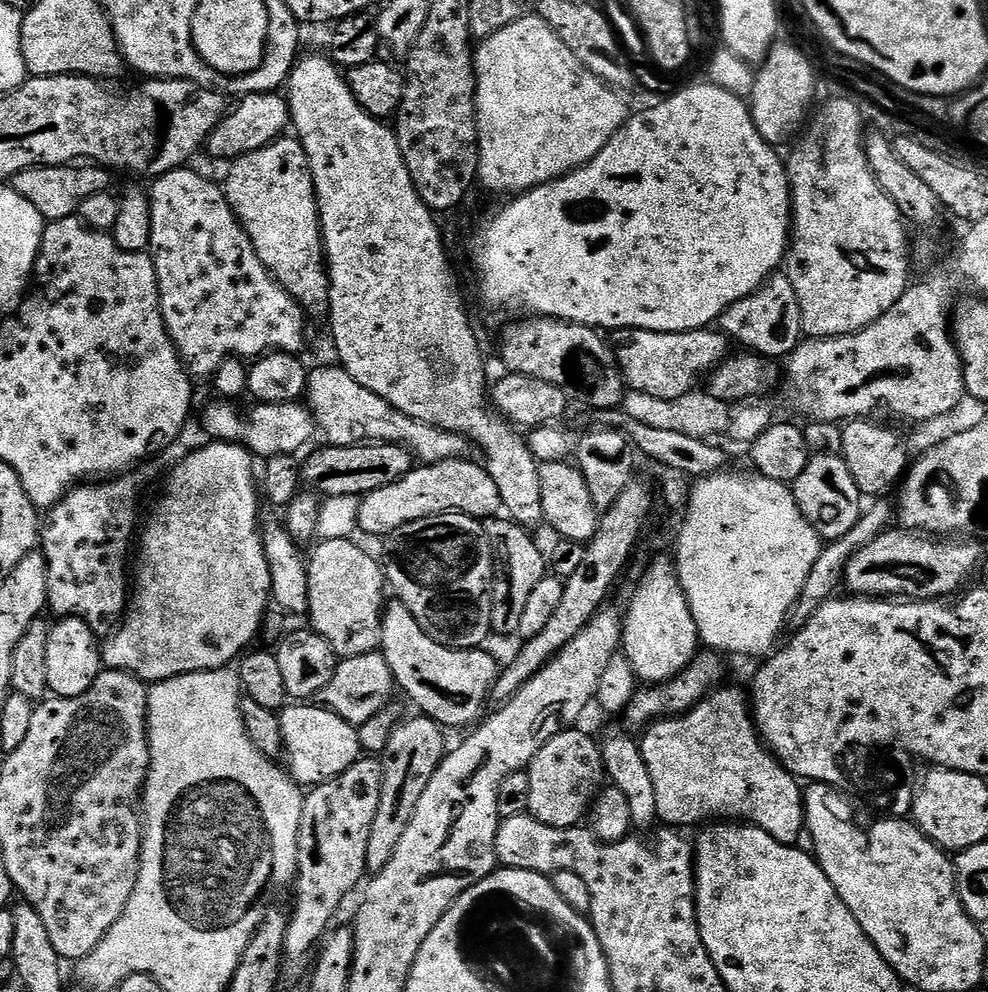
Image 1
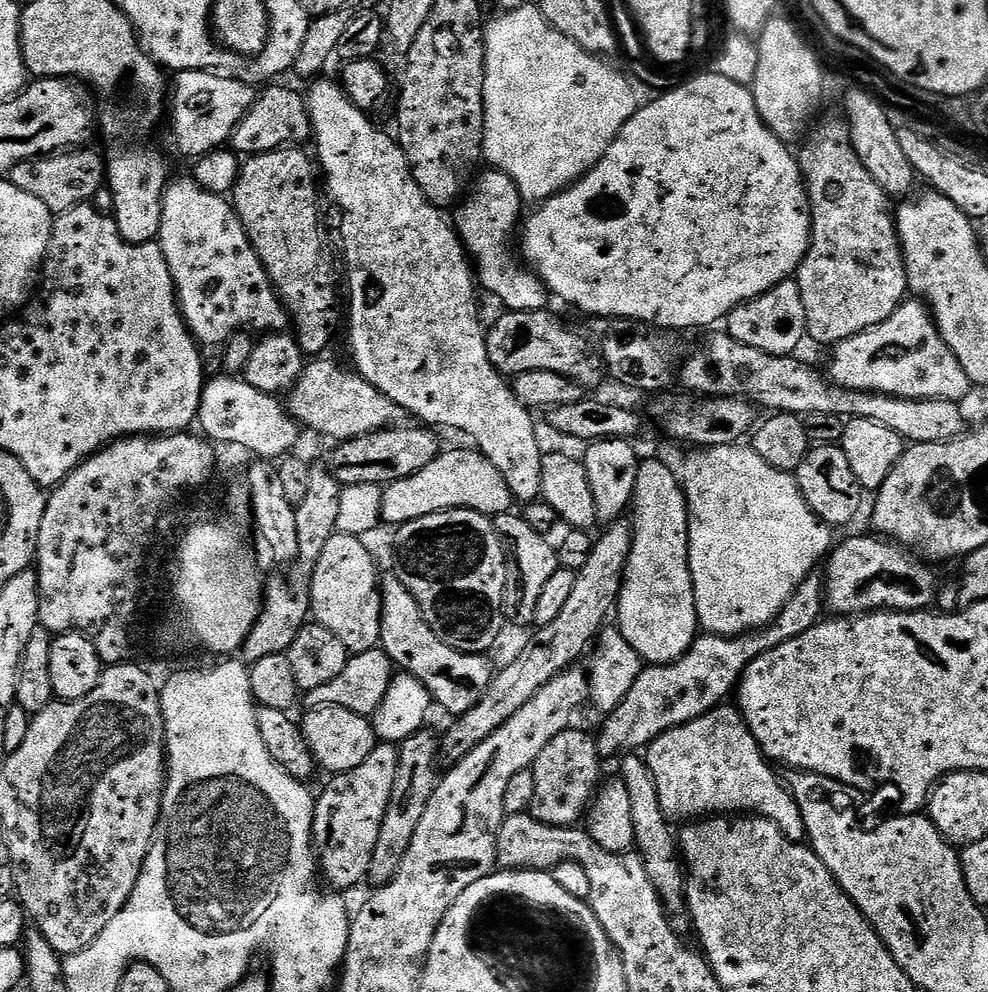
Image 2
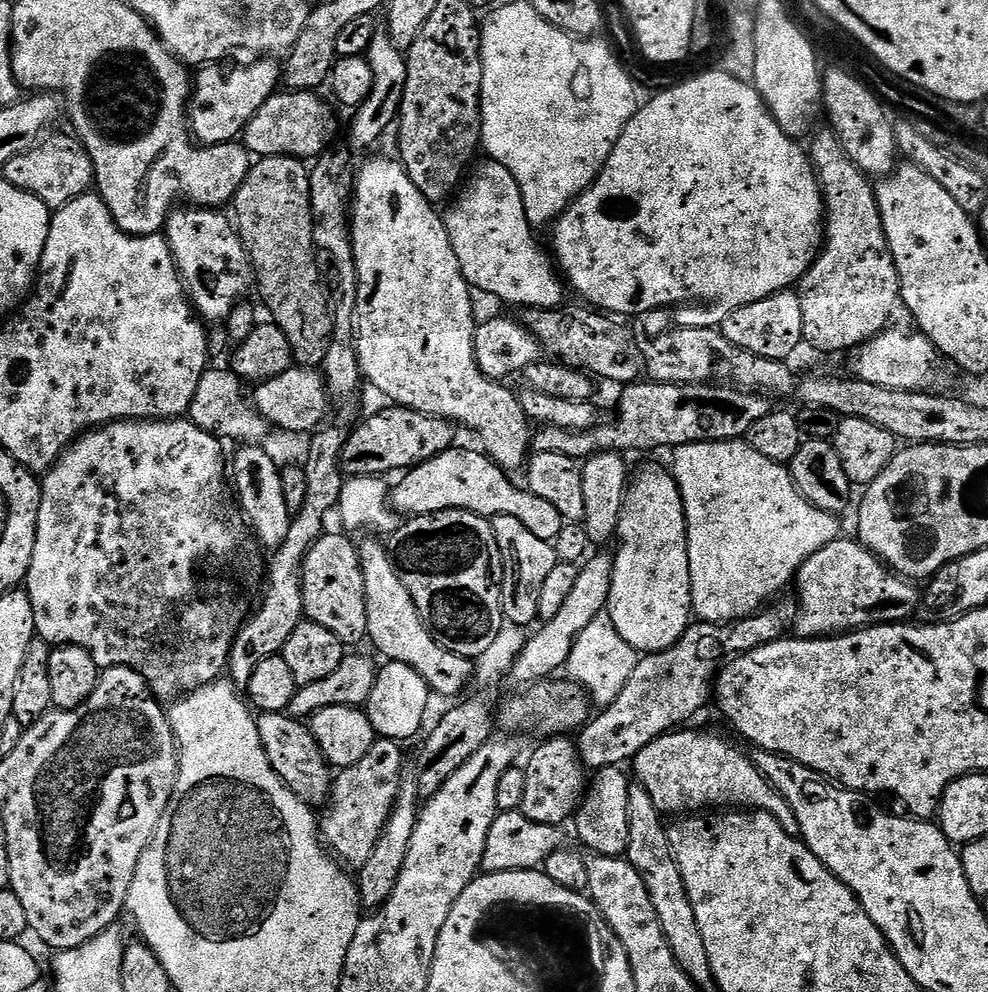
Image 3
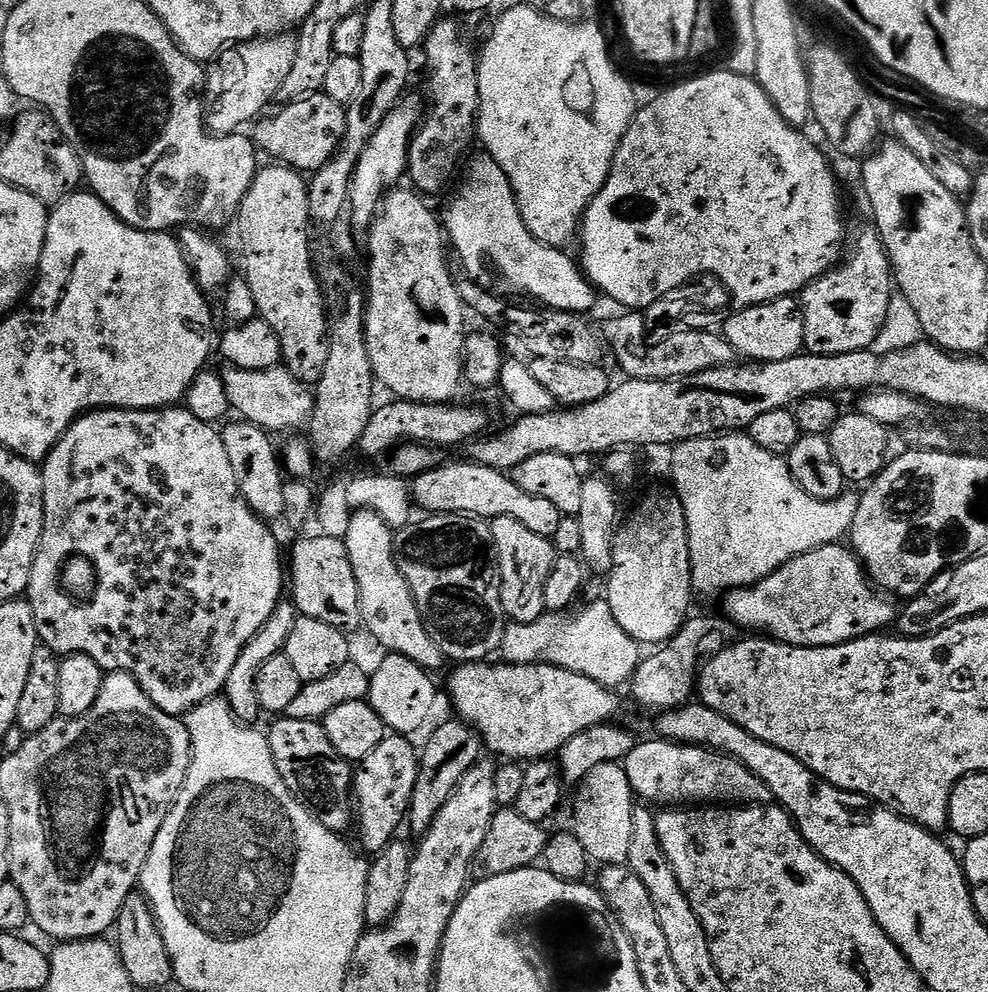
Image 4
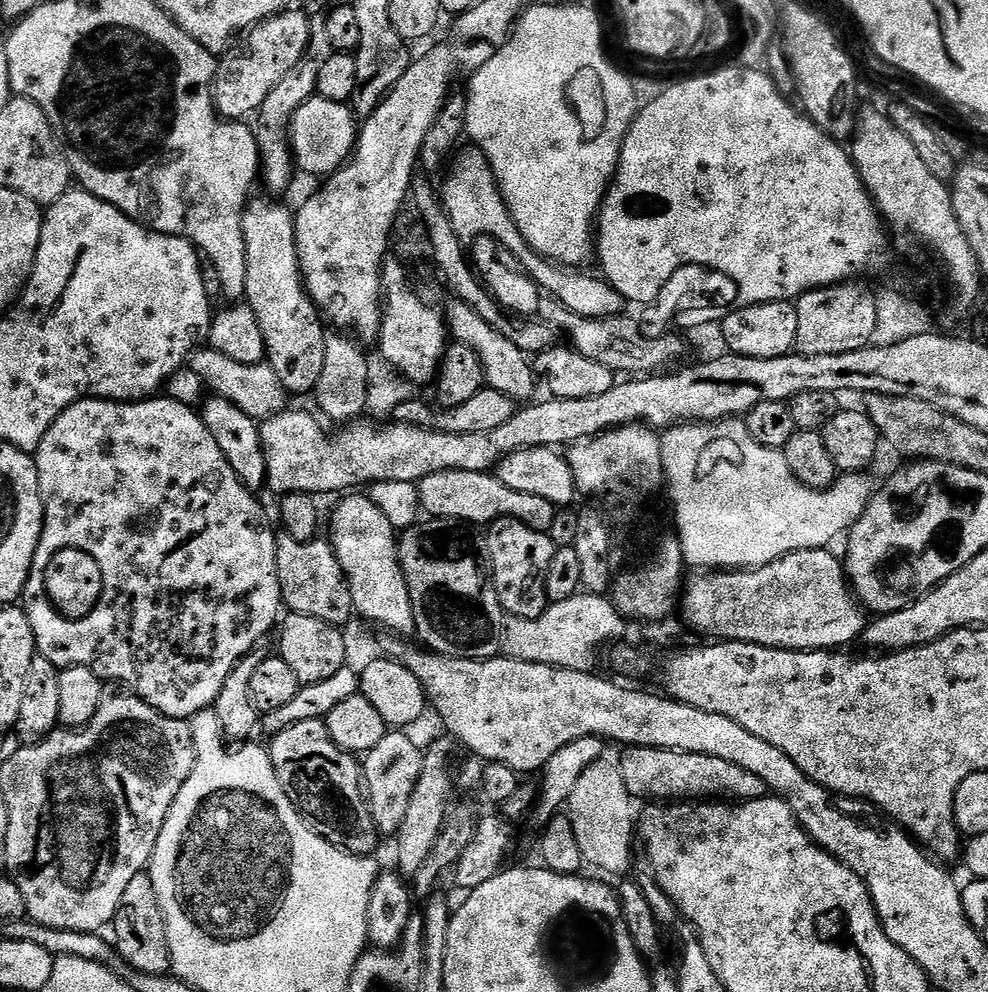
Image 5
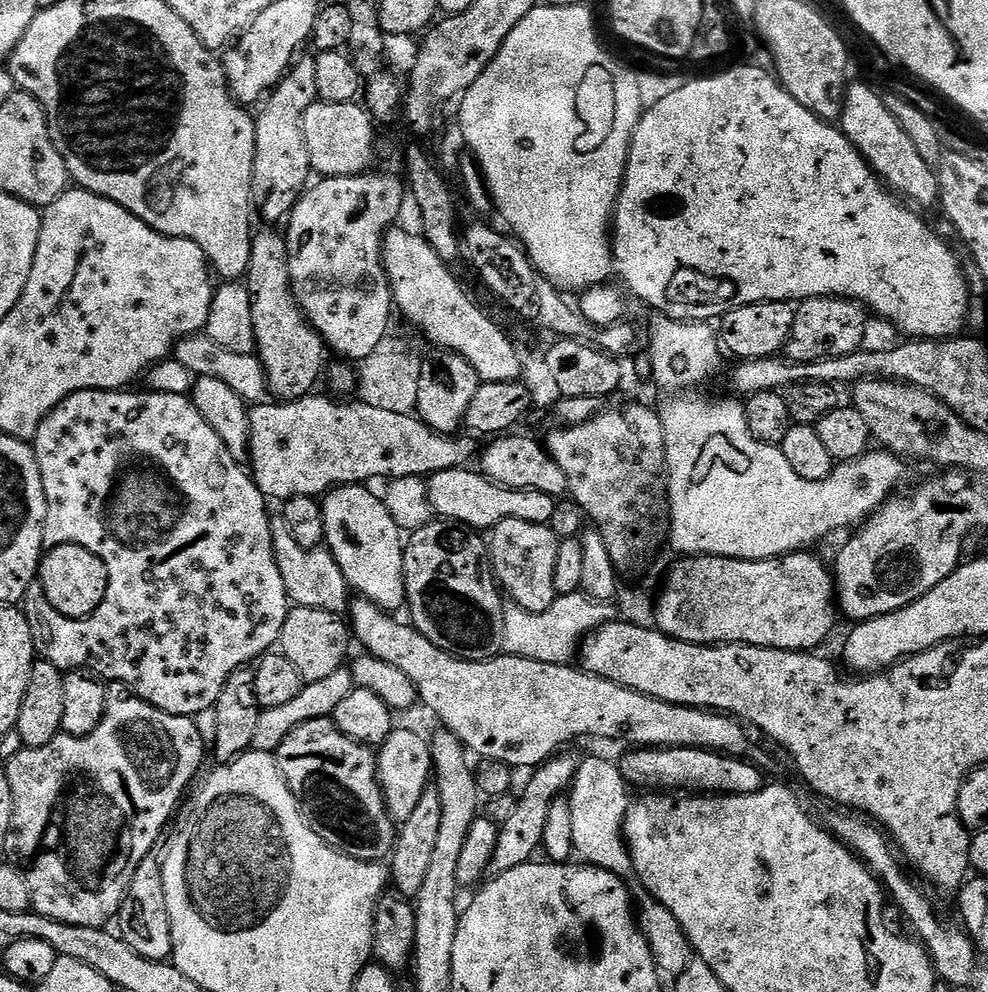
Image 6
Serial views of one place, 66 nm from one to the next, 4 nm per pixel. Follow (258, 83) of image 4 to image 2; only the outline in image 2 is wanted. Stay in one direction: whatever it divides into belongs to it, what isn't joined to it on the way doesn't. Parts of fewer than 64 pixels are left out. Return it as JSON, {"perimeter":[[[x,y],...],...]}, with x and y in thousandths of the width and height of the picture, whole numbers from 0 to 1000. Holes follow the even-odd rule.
{"perimeter":[[[212,73],[177,74],[172,85],[172,109],[174,105],[174,141],[179,151],[186,157],[201,159],[226,150],[260,96],[256,86],[237,79],[225,79]]]}

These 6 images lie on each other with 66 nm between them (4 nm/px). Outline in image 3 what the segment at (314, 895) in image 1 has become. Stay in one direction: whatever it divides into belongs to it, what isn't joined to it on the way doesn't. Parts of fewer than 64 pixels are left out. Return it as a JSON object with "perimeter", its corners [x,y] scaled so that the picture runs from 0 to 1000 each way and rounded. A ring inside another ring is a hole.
{"perimeter":[[[382,744],[374,756],[370,756],[366,768],[358,768],[358,772],[339,779],[336,801],[323,824],[322,838],[335,862],[353,876],[362,877],[370,873],[399,817],[405,792],[411,785],[409,758],[405,754],[408,753],[402,747]]]}

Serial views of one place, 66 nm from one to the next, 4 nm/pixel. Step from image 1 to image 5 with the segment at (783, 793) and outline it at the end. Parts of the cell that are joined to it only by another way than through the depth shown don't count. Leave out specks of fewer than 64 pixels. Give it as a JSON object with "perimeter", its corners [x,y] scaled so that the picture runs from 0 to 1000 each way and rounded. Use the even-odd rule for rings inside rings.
{"perimeter":[[[637,754],[626,763],[634,796],[642,804],[657,802],[660,808],[692,808],[697,804],[736,804],[741,808],[769,806],[775,800],[773,789],[751,772],[719,764],[715,760],[679,758],[669,754]]]}

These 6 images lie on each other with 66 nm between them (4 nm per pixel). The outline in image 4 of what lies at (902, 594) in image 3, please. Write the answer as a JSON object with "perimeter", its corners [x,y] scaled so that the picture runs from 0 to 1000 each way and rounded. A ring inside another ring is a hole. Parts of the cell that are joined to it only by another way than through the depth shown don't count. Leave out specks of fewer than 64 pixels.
{"perimeter":[[[850,546],[837,548],[806,560],[766,589],[760,589],[757,593],[742,593],[732,605],[732,620],[740,625],[746,634],[758,633],[761,636],[758,638],[772,639],[774,642],[805,653],[848,651],[873,641],[886,641],[902,634],[899,632],[902,629],[904,632],[909,625],[908,610],[903,610],[904,606],[880,585],[874,570],[861,551]]]}

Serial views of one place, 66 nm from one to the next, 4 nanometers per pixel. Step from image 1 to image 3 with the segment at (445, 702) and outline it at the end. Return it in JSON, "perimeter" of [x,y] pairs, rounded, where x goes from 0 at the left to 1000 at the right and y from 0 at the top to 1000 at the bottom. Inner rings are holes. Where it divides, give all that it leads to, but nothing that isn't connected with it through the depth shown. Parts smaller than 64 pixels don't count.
{"perimeter":[[[372,544],[363,549],[366,583],[370,591],[370,621],[372,623],[371,644],[389,660],[390,666],[402,665],[427,679],[434,695],[445,702],[462,702],[480,685],[480,669],[475,662],[462,661],[455,655],[443,651],[435,639],[429,624],[415,603],[415,595],[407,587],[401,569],[388,547]]]}

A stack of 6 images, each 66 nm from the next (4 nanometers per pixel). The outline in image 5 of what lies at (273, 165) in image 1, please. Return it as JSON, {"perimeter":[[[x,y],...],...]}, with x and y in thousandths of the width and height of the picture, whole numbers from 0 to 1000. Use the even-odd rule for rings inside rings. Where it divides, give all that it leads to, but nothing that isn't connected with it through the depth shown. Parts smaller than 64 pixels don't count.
{"perimeter":[[[256,201],[247,211],[247,243],[247,302],[257,313],[261,329],[265,329],[269,365],[277,377],[281,377],[281,385],[285,385],[293,397],[315,396],[322,381],[326,381],[326,365],[330,362],[330,331],[326,326],[324,311],[308,290],[297,211],[291,211],[287,206],[278,206],[275,202]]]}

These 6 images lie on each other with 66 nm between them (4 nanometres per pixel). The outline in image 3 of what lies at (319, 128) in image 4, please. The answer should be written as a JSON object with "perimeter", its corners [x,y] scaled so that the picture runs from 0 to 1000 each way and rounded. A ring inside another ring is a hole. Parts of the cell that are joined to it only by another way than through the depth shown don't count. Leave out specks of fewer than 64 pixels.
{"perimeter":[[[283,91],[278,97],[274,97],[253,119],[253,123],[245,134],[245,144],[256,158],[266,159],[269,157],[298,157],[301,161],[309,163],[323,158],[333,148],[332,140],[336,137],[336,113],[328,101],[323,101],[319,92],[301,93],[299,91]]]}

